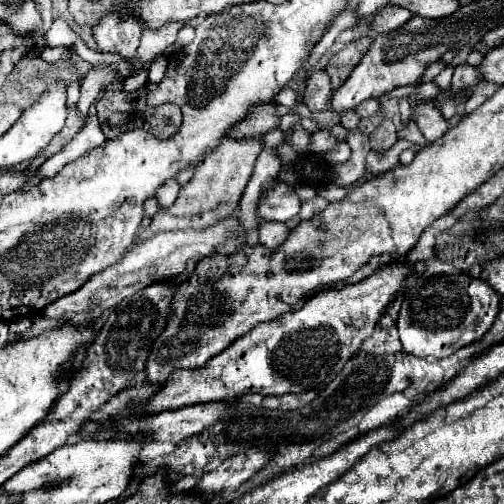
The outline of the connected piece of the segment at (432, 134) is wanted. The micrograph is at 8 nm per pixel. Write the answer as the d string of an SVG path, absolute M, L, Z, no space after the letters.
M418 104L418 106L414 106L414 116L416 116L416 124L422 130L424 138L428 140L428 144L438 142L450 130L448 120L444 120L440 110L434 106Z

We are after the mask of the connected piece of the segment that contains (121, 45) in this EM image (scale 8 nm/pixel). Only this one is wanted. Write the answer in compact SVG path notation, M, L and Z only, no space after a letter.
M106 14L98 26L92 30L94 38L98 40L98 48L102 52L112 52L112 54L122 54L122 56L134 56L142 26L134 16L110 16Z

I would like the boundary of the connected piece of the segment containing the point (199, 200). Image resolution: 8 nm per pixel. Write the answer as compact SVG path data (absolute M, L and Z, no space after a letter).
M224 138L208 158L196 164L192 180L180 188L176 202L170 208L160 208L158 214L152 218L152 222L146 228L142 228L136 234L136 238L150 238L162 230L186 230L186 228L202 230L234 216L238 212L238 202L250 180L254 162L260 152L262 152L260 138L254 140Z

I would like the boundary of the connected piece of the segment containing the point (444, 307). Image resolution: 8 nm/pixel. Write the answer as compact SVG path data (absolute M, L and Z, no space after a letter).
M464 272L458 274L440 274L424 280L420 286L410 286L404 292L402 308L396 320L400 342L404 346L404 352L418 356L418 358L446 358L454 354L458 348L480 340L494 324L496 316L500 312L500 296L480 278L472 278Z

